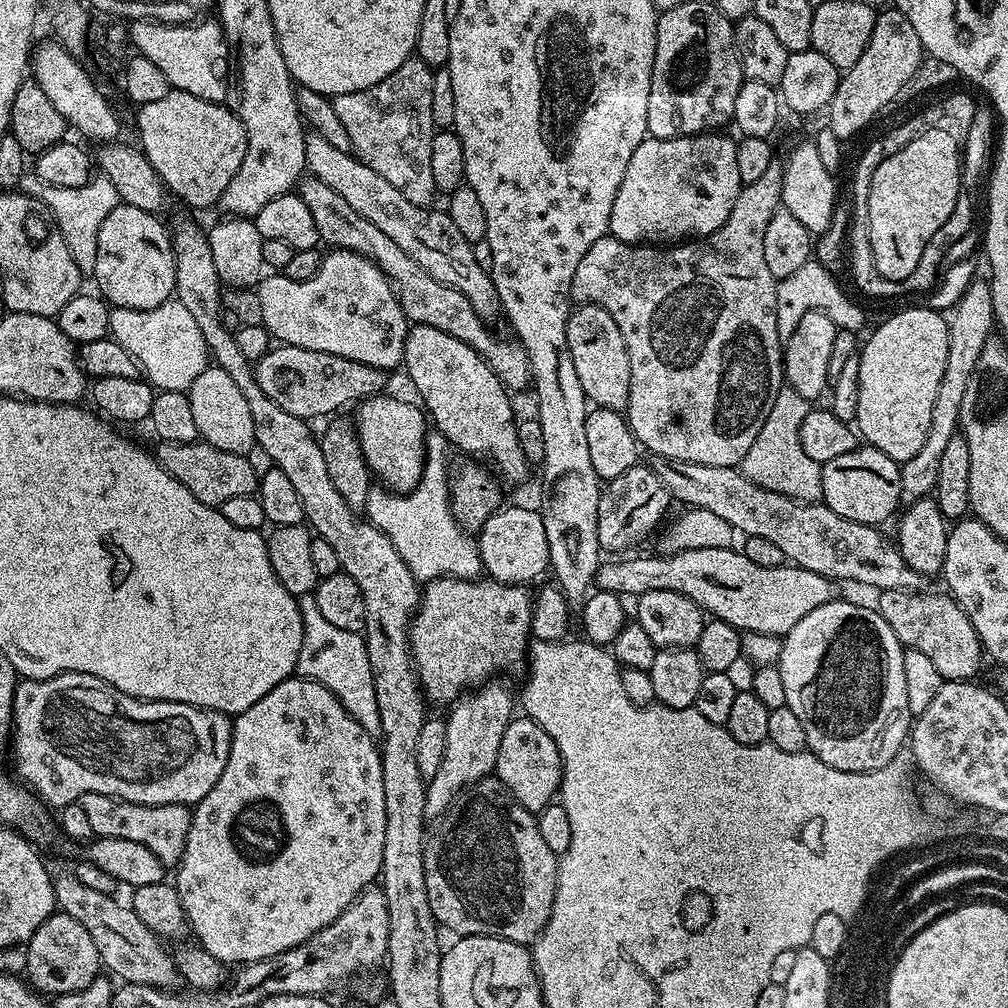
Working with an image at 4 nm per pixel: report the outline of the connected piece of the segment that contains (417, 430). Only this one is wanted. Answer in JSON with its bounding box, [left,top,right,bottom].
[354,394,430,492]

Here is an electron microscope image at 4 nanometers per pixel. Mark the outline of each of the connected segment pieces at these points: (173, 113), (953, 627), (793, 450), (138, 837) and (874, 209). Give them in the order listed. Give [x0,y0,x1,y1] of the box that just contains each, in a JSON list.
[[136,90,246,208],[878,589,982,680],[740,386,823,503],[79,794,192,866],[869,131,962,278]]

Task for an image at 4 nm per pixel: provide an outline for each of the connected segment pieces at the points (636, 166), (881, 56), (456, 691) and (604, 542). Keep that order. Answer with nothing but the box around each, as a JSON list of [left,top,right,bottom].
[[610,131,742,246],[826,6,925,142],[408,576,533,705],[598,462,673,554]]

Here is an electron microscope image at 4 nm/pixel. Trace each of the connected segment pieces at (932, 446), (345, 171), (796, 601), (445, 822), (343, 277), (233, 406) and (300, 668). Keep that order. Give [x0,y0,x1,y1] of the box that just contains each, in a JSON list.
[[900,279,994,505],[305,133,501,322],[595,547,838,638],[424,778,560,945],[255,248,410,370],[188,364,256,456],[295,595,379,733]]

